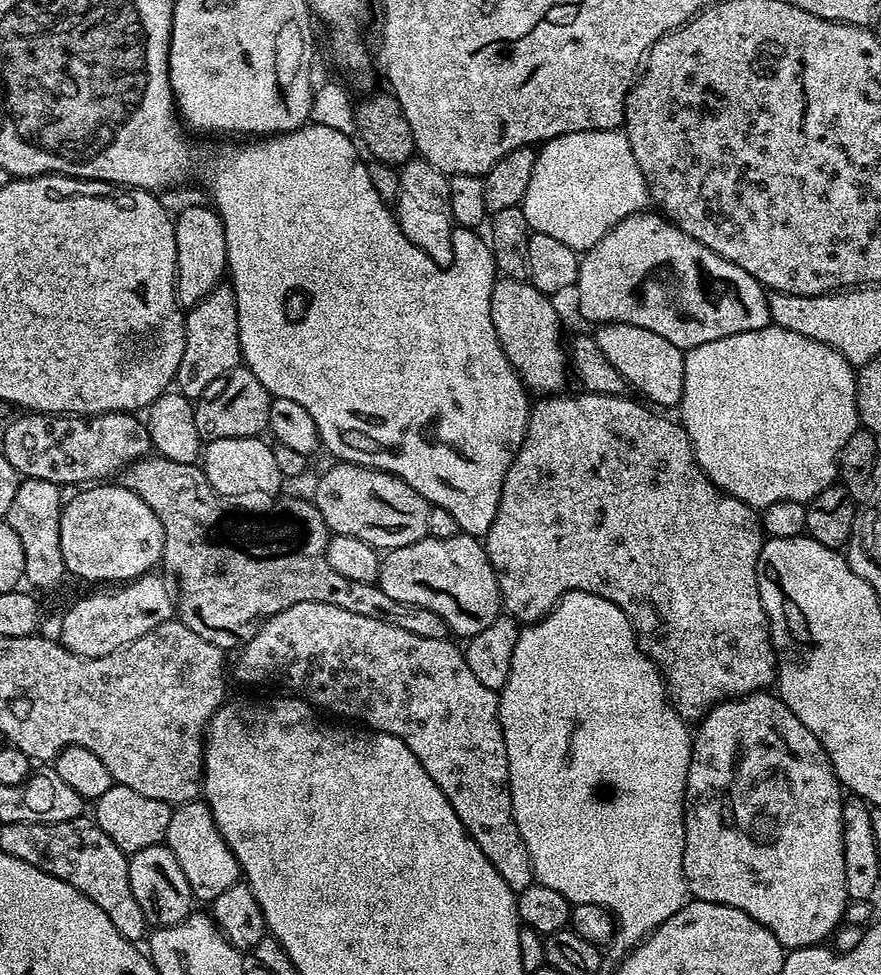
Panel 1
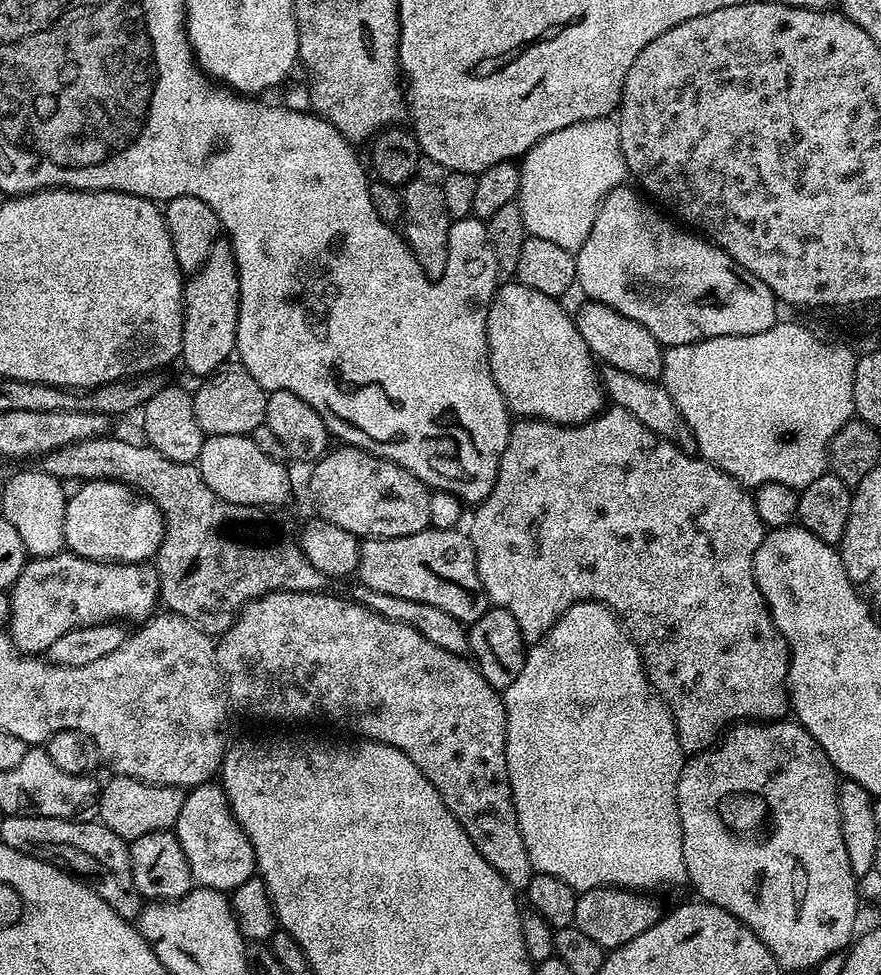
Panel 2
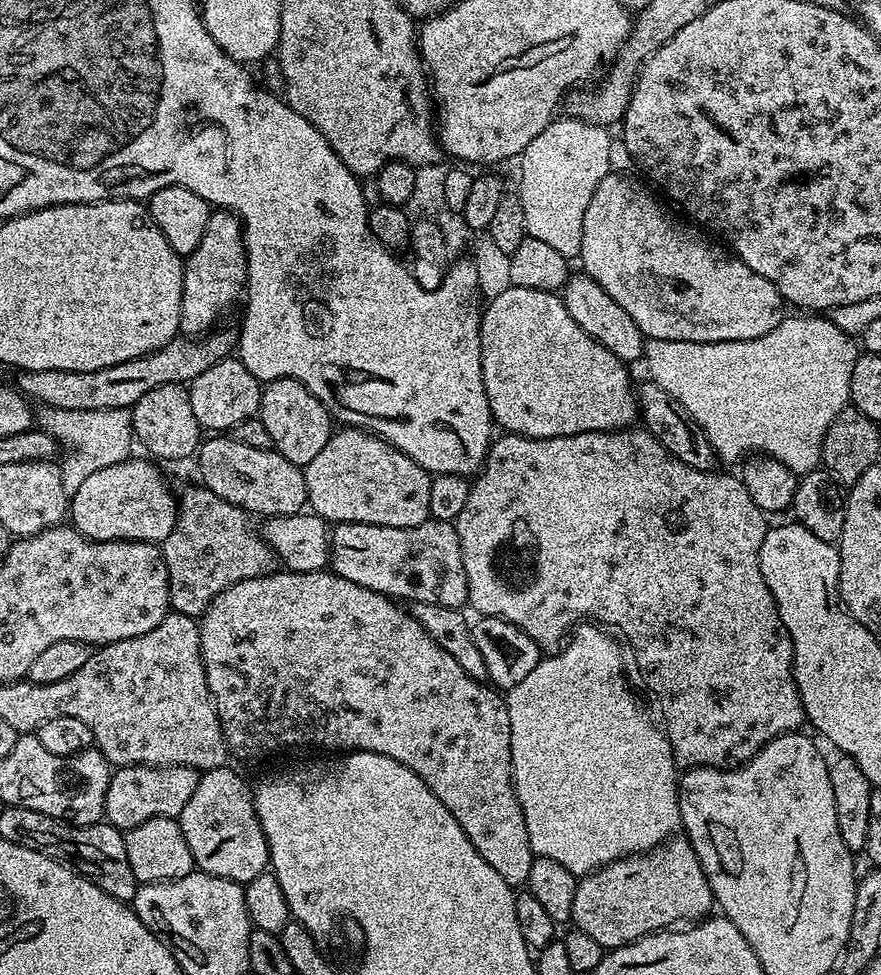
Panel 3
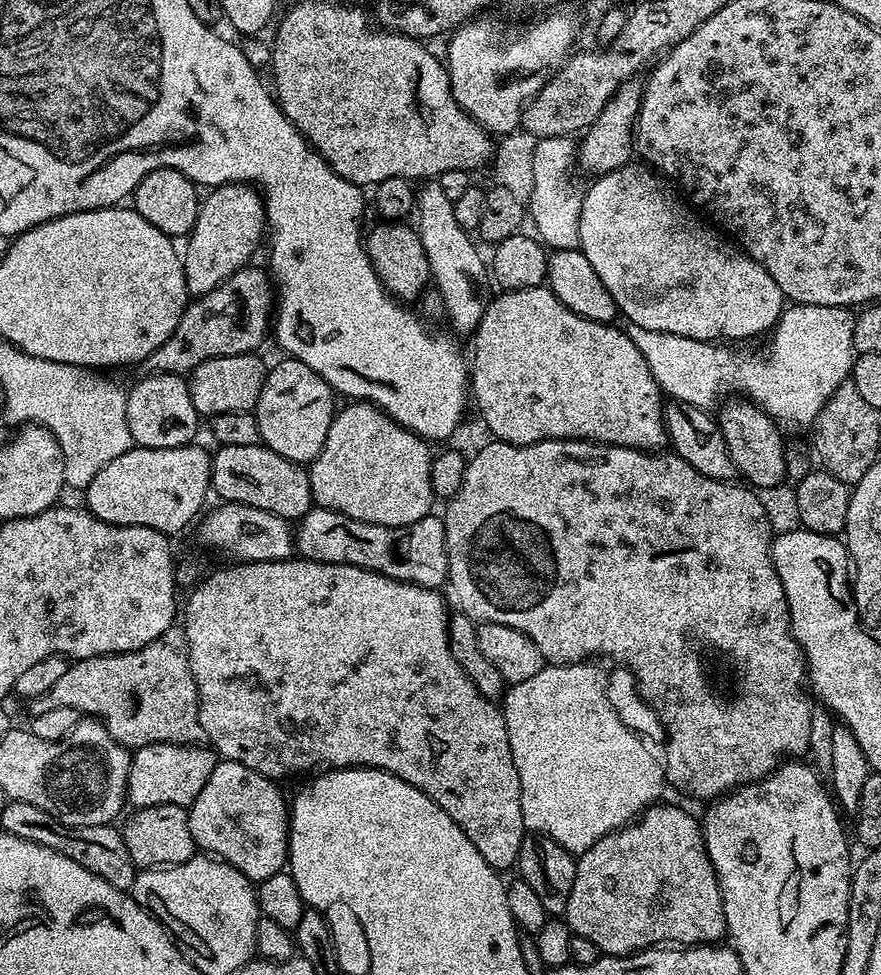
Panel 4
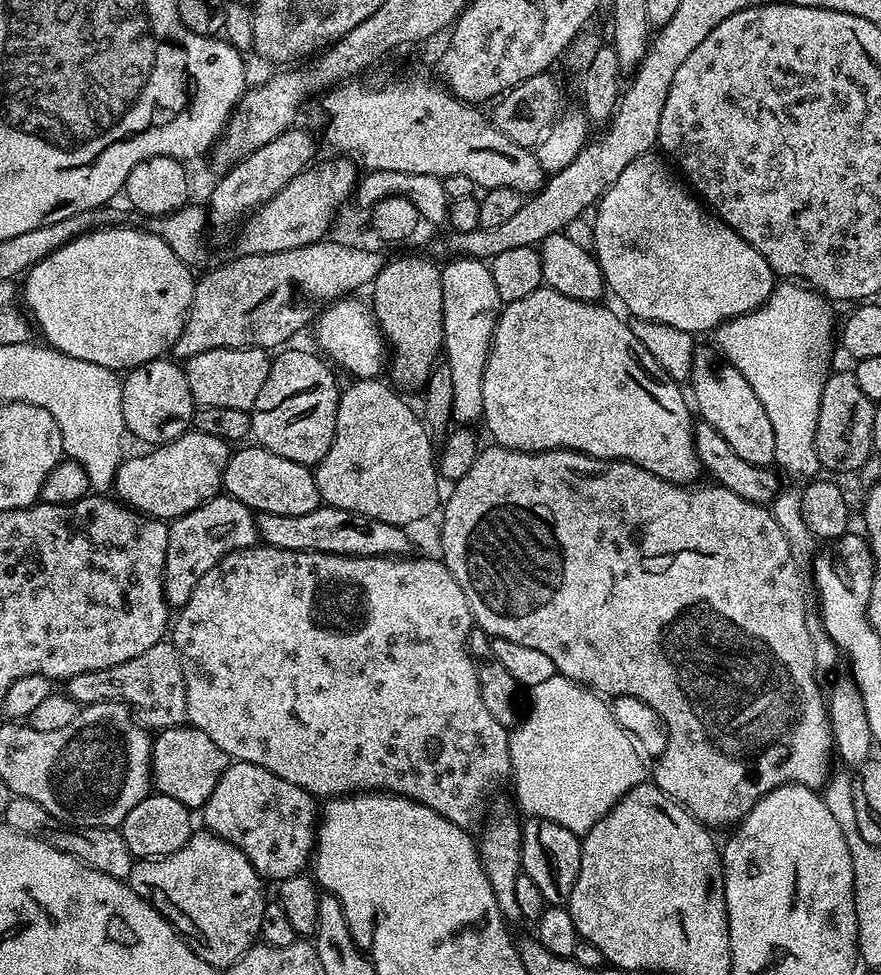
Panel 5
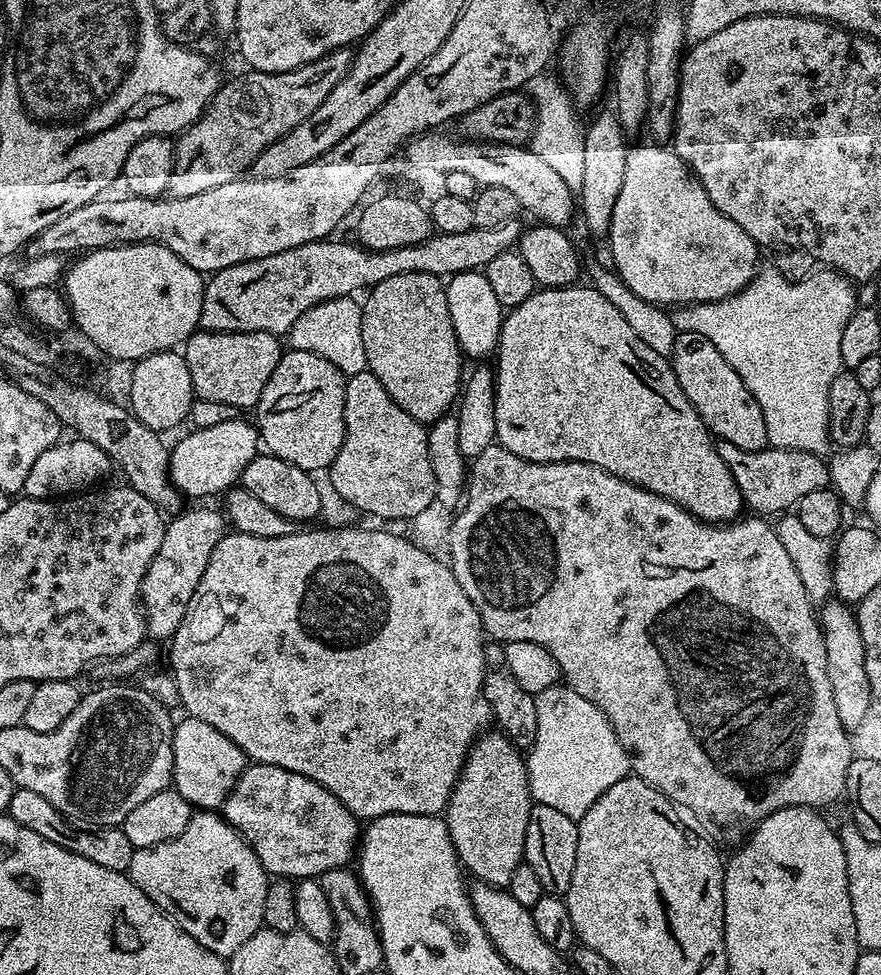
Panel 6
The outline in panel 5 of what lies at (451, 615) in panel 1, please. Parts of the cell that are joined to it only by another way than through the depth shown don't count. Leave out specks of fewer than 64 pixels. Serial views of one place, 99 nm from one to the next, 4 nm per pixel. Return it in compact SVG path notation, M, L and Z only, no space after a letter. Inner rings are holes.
M321 506L310 510L310 514L270 514L261 512L256 516L256 531L259 539L267 547L299 552L325 552L339 556L404 556L412 548L403 527L390 522L378 522L378 518L366 518L357 512L347 512L341 508Z

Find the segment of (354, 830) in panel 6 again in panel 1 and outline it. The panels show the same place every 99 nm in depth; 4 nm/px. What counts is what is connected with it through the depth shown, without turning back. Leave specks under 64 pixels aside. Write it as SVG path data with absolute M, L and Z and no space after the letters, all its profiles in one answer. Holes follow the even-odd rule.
M199 799L181 804L173 811L166 843L174 858L178 858L178 866L182 866L182 874L186 874L186 882L190 882L190 890L197 901L211 902L218 894L230 890L230 886L241 883L238 858L230 850L226 838L222 838L212 811Z

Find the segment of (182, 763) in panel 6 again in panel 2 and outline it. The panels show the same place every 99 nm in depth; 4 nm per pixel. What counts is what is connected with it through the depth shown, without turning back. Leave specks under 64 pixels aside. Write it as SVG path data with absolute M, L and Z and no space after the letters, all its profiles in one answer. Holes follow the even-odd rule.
M112 774L109 777L98 792L98 805L100 804L98 820L111 832L118 834L118 838L131 842L142 838L142 834L175 829L178 814L182 814L185 789L161 784L143 784L141 780L129 776Z

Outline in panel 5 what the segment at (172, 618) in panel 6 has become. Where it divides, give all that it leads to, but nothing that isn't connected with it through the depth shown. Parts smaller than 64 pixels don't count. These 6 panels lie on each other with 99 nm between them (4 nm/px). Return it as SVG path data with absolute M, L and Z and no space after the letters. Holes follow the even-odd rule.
M218 494L213 500L190 510L190 514L171 521L164 567L164 596L168 599L169 609L184 608L186 602L190 602L190 594L194 594L194 586L202 582L202 574L206 574L206 570L214 567L223 556L243 548L255 548L257 544L256 516L252 509L227 494Z

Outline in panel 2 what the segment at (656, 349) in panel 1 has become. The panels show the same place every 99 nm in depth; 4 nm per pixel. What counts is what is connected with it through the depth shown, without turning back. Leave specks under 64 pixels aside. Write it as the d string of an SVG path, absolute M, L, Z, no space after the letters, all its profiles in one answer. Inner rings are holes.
M588 300L580 309L575 309L574 319L578 334L582 334L586 346L597 361L647 380L656 380L663 373L664 348L654 338L654 334L646 330L646 326L626 318L626 314L618 314L618 310L597 300Z

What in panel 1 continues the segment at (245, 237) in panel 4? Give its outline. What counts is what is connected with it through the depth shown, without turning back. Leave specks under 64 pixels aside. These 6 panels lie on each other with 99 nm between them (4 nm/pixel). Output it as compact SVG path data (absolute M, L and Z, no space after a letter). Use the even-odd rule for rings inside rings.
M221 282L217 288L210 290L210 294L206 294L206 298L202 298L202 302L198 302L195 308L187 309L184 317L182 362L176 371L174 384L183 396L200 398L209 391L207 388L212 383L215 385L223 381L229 372L241 367L241 364L238 302L231 286Z

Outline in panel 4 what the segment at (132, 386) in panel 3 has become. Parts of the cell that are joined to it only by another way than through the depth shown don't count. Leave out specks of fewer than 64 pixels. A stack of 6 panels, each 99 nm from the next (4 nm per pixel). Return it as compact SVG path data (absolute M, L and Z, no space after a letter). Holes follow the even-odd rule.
M239 268L205 296L195 297L184 309L174 334L142 361L143 371L184 376L210 358L255 353L274 320L274 284L269 273L260 268Z

